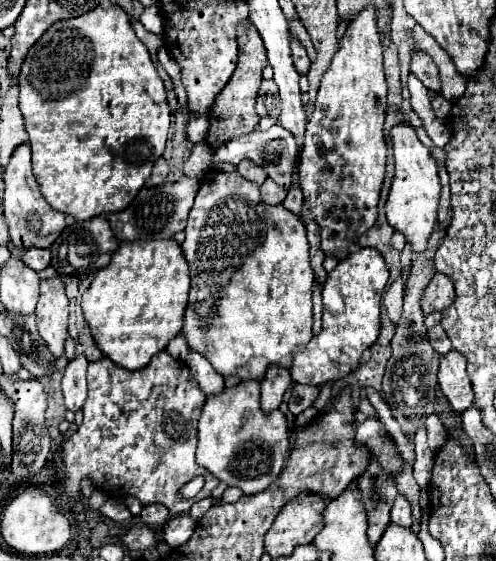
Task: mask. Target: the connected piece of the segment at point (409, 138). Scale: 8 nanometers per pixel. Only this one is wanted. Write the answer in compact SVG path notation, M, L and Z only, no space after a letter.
M398 124L392 128L392 144L394 144L396 172L386 202L386 218L388 224L396 232L400 232L404 240L412 246L412 252L420 254L428 248L428 238L432 236L438 218L440 180L438 180L436 160L432 158L430 150L418 140L414 128L408 124Z

